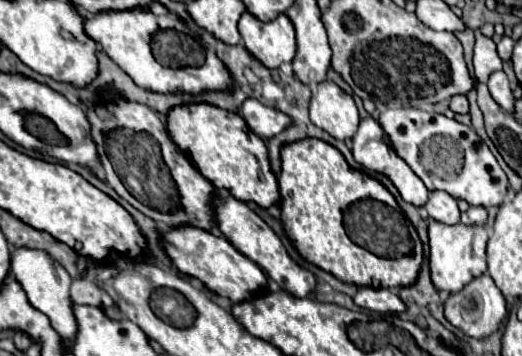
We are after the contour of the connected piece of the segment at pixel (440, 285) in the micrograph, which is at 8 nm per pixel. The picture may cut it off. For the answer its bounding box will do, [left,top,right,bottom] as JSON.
[429,219,487,291]

